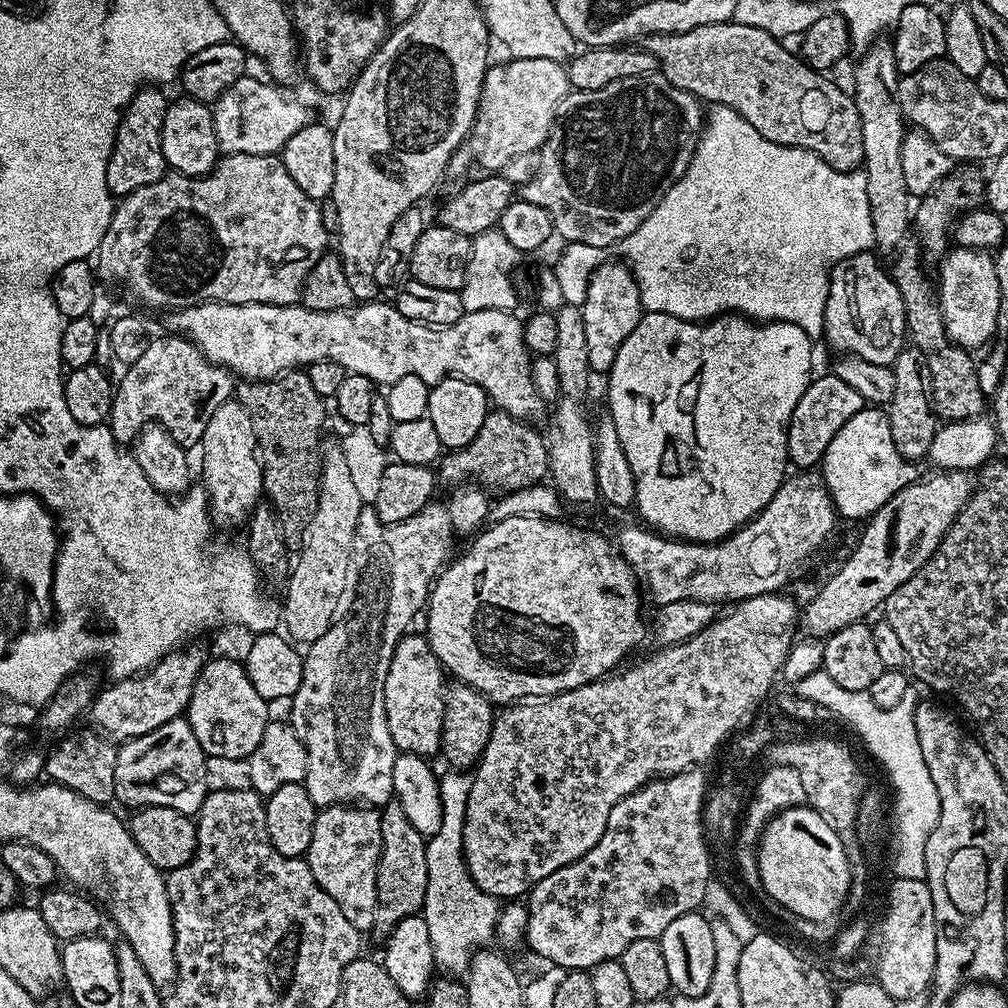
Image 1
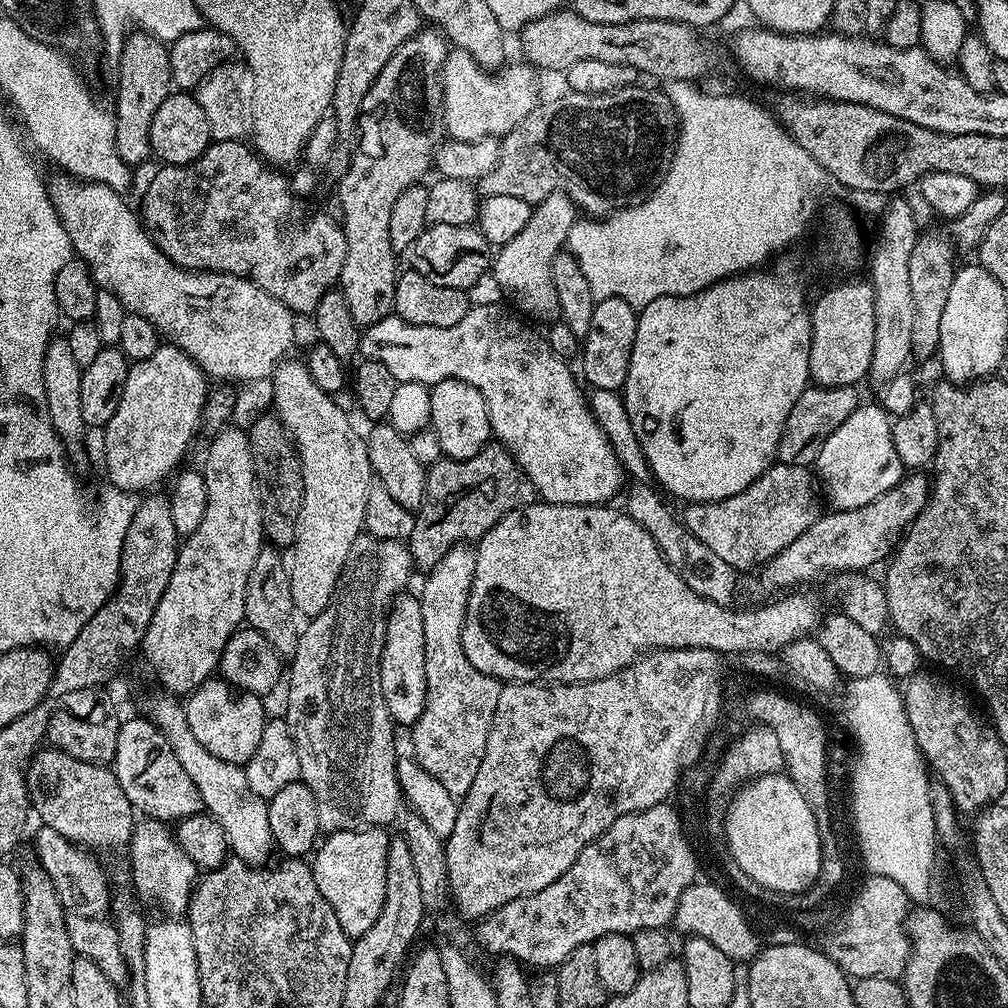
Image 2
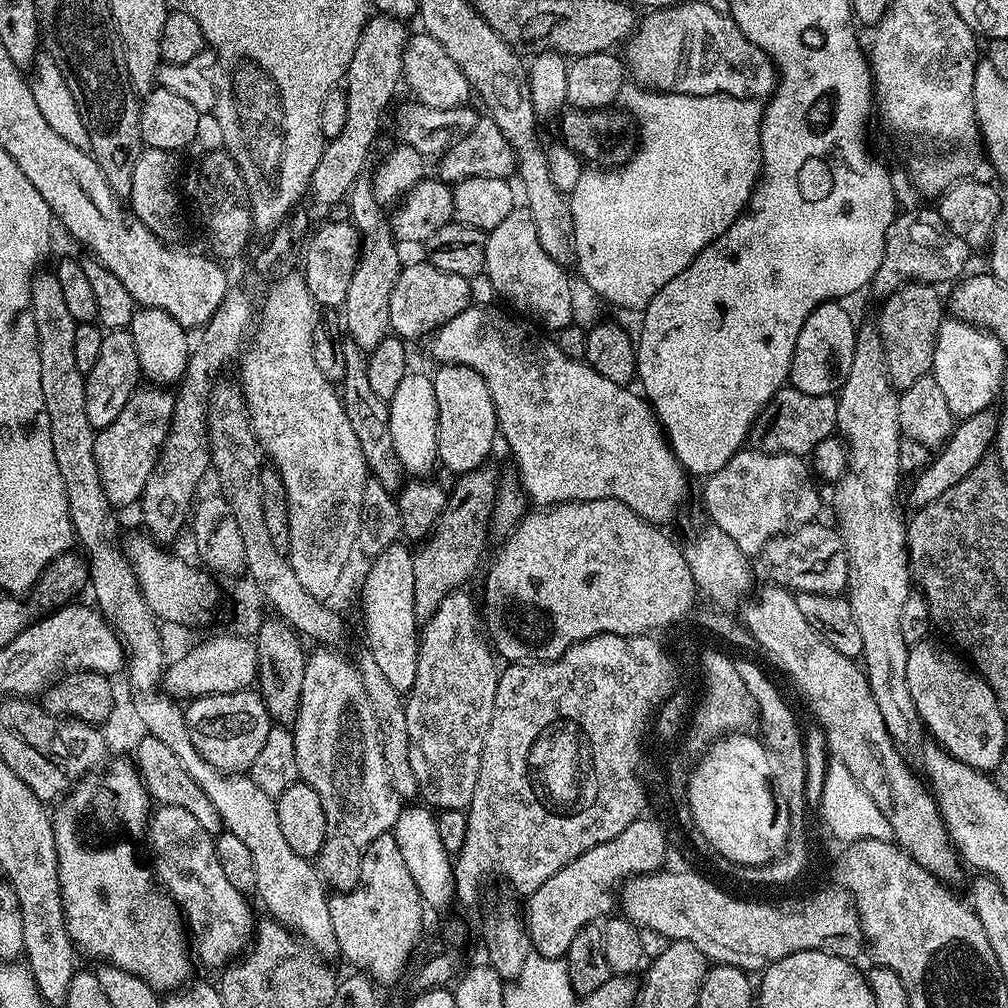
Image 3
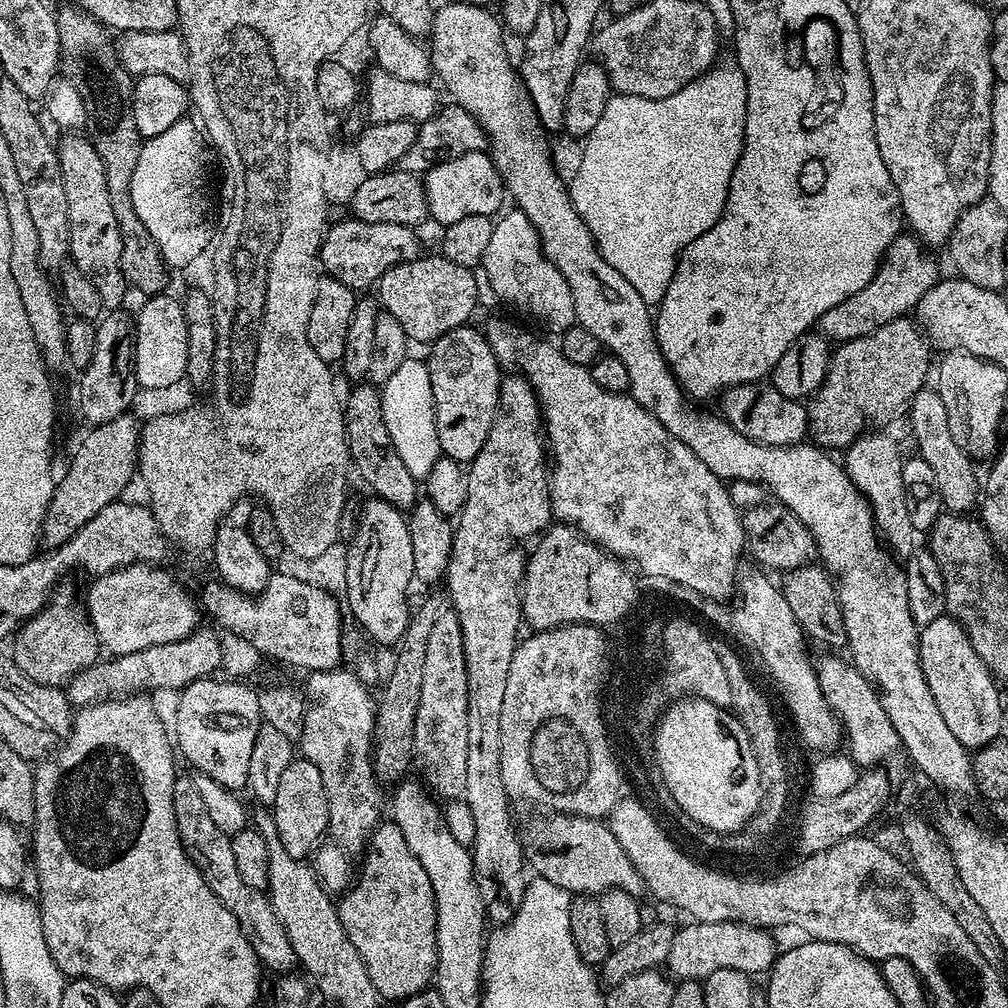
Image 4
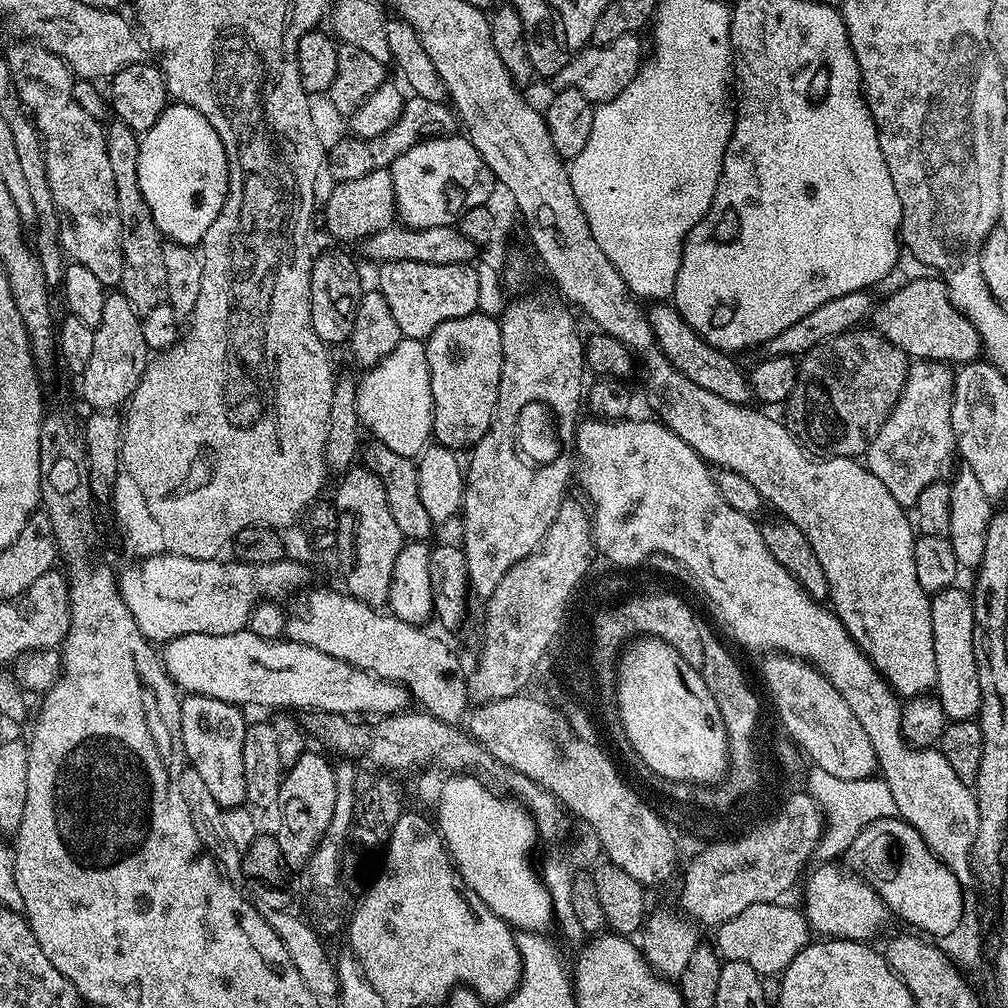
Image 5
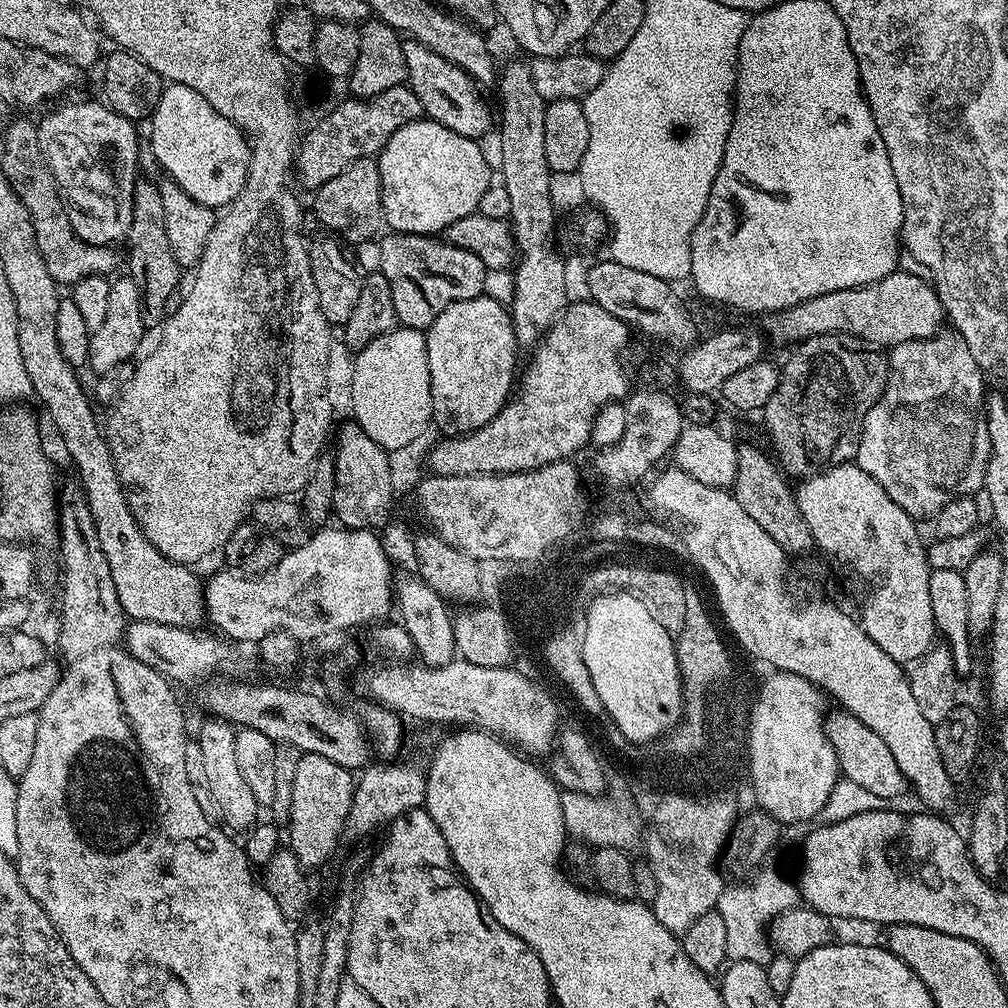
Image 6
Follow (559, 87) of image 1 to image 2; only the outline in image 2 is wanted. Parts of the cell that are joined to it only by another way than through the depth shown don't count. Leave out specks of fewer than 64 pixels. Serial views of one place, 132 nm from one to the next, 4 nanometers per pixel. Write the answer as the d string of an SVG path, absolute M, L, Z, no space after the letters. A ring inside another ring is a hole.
M453 47L440 71L440 88L444 91L444 128L451 139L475 142L484 137L508 134L528 117L538 103L537 69L527 62L509 63L495 71L485 71L470 53Z

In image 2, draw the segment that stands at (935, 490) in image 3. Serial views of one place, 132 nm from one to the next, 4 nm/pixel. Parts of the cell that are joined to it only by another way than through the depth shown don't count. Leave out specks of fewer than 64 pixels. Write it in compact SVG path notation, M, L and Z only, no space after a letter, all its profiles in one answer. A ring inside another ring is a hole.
M920 472L905 475L892 489L866 506L846 511L832 510L820 515L806 532L763 565L761 584L770 590L788 590L791 589L788 587L814 580L824 572L860 572L868 570L872 564L883 563L891 553L889 541L892 536L898 536L915 521L928 501L930 484L923 476Z

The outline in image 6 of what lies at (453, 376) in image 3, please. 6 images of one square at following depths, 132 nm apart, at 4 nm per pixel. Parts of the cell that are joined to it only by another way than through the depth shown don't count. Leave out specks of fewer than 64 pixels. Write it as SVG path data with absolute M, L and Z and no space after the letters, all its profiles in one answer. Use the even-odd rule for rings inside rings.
M475 296L474 298L466 298L458 302L450 302L444 308L441 308L438 318L434 318L434 322L426 330L426 339L428 342L428 365L430 366L430 386L432 387L432 418L431 423L435 425L441 433L445 432L445 437L456 438L461 434L471 434L477 428L486 426L496 417L504 408L506 401L509 399L510 393L513 391L514 380L512 384L512 375L516 372L516 352L518 353L518 345L516 335L514 334L514 326L512 325L511 311L505 305L494 302L494 298L489 296Z

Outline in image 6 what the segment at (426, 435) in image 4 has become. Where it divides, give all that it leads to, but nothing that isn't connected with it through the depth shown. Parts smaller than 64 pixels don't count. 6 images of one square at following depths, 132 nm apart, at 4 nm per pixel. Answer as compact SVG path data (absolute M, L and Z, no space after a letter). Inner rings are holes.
M397 326L391 332L374 338L365 348L355 353L356 365L352 368L352 412L355 423L366 430L378 446L385 450L406 446L429 427L432 418L432 387L428 365L428 342L419 328Z

